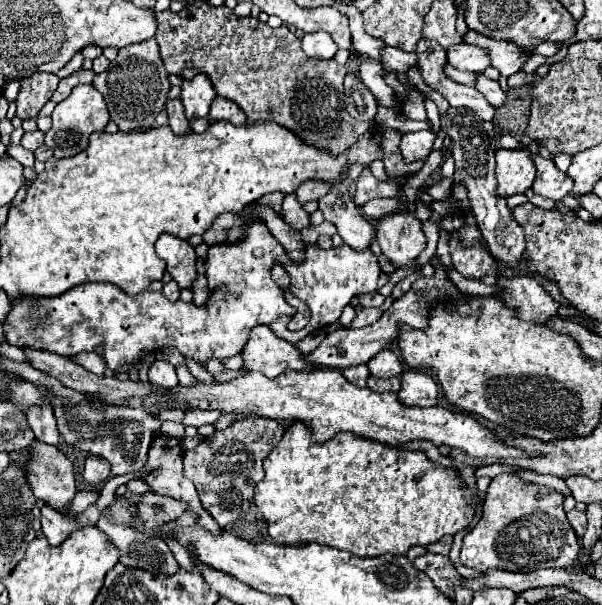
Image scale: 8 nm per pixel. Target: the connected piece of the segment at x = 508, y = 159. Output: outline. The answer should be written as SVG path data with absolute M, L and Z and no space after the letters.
M498 149L496 151L496 193L506 199L516 193L524 193L534 183L536 167L528 153L518 149Z

